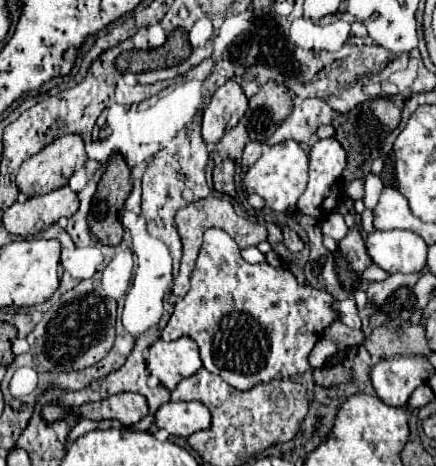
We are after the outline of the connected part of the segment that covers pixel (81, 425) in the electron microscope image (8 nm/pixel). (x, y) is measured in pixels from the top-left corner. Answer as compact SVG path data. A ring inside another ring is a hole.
M81 419L81 421L75 423L75 427L69 431L65 447L69 447L69 443L73 443L79 435L83 435L83 433L87 433L87 431L91 431L91 429L95 429L95 427L125 427L125 425L121 425L121 423L117 423L117 421L91 421L91 419Z

